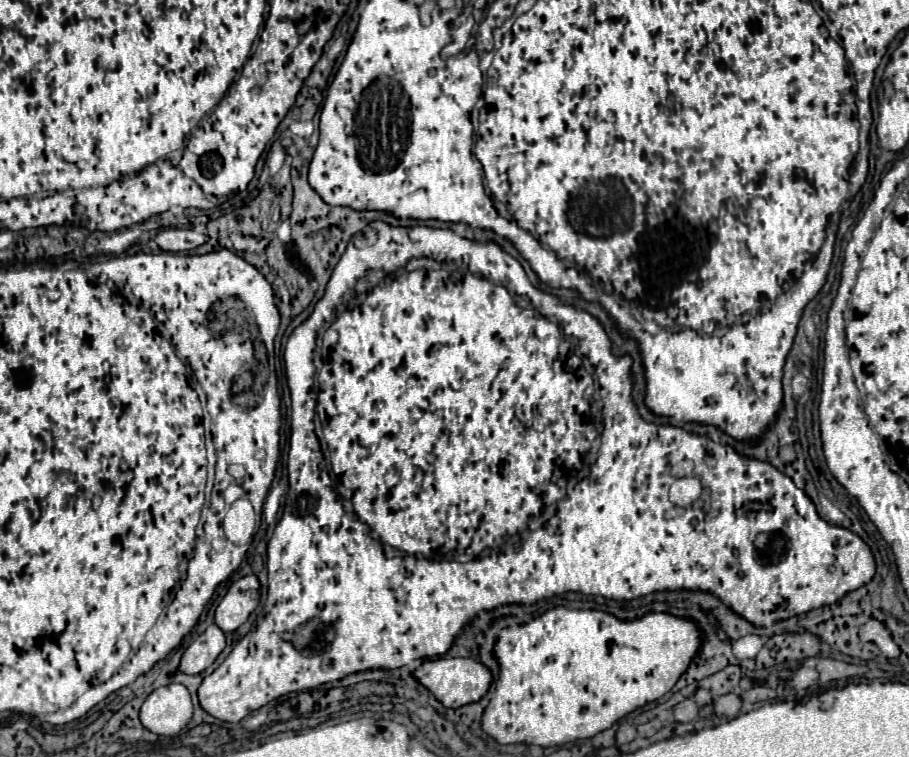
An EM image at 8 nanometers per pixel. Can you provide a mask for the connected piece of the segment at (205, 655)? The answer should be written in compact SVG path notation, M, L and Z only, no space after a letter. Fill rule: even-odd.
M210 624L204 634L200 634L184 652L182 662L180 662L180 672L184 674L200 674L208 666L214 664L218 654L226 646L226 636L224 632L216 626Z

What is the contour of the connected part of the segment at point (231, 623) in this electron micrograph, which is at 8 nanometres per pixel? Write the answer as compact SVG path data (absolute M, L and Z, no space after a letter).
M252 574L236 580L216 608L216 624L224 632L234 632L248 620L258 602L260 602L258 578Z

